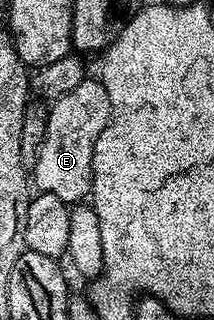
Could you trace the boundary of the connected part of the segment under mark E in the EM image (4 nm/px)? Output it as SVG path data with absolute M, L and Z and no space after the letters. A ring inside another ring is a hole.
M86 77L81 84L75 86L75 89L52 100L48 113L47 133L43 137L43 145L39 149L39 157L31 168L31 183L38 192L46 191L59 197L65 203L76 205L82 202L93 189L95 141L99 141L99 133L103 133L103 129L109 123L111 97L107 97L107 89L101 84L100 78Z

